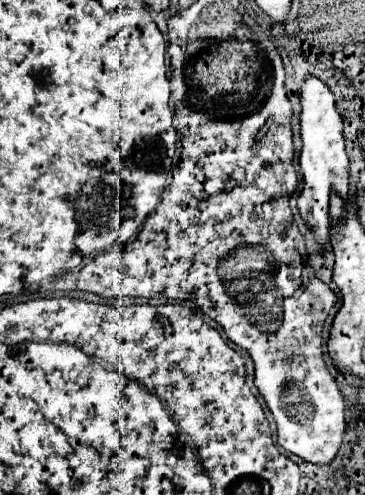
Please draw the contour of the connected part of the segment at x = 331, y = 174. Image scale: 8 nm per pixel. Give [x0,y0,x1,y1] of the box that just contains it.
[298,76,348,244]

